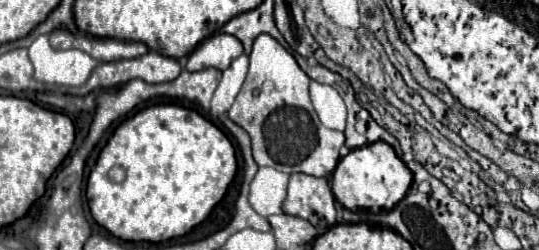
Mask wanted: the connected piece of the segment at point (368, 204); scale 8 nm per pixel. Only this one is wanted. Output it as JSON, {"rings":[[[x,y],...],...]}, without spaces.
{"rings":[[[373,142],[351,150],[345,158],[339,160],[331,176],[333,194],[347,210],[369,208],[371,212],[389,212],[407,194],[411,182],[413,176],[409,168],[387,142]]]}

